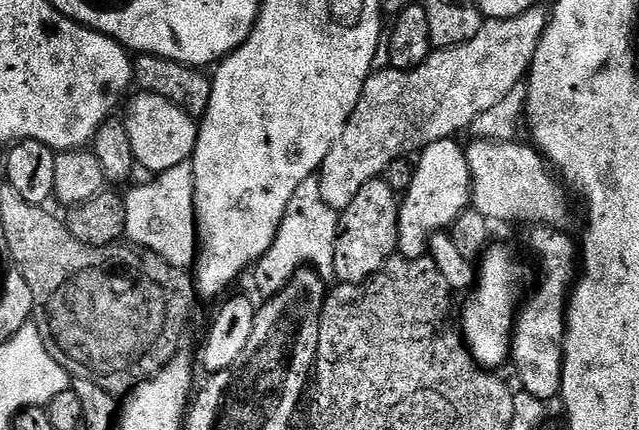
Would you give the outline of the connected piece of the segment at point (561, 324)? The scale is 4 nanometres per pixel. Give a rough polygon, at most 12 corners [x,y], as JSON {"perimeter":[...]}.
{"perimeter":[[537,224],[541,283],[516,319],[511,366],[548,403],[563,384],[579,246]]}

